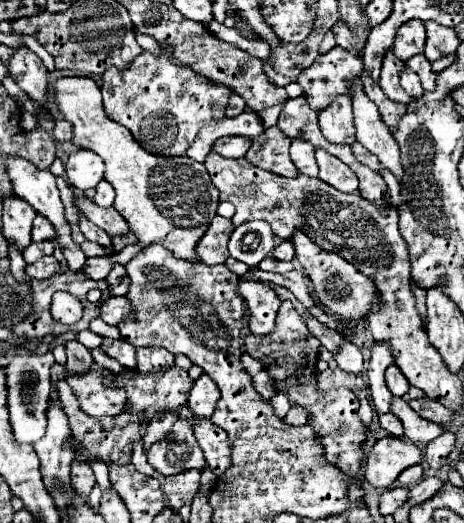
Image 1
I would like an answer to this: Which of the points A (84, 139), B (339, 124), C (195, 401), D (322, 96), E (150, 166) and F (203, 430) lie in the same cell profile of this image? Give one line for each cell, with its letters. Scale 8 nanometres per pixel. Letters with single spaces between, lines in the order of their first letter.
A E
B
C
D
F

